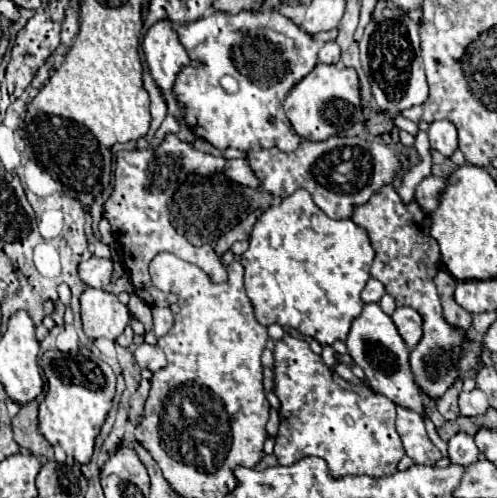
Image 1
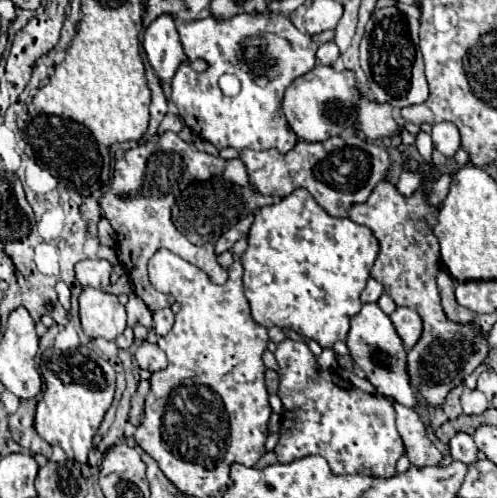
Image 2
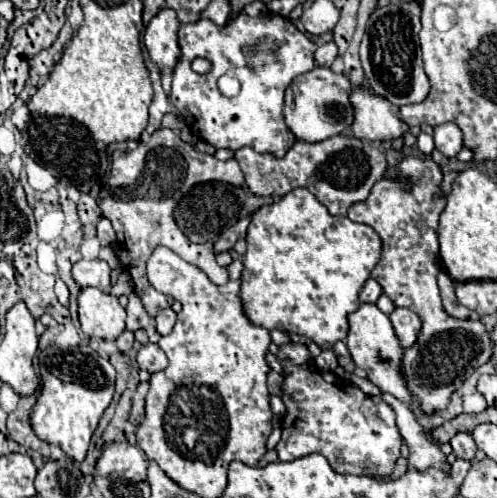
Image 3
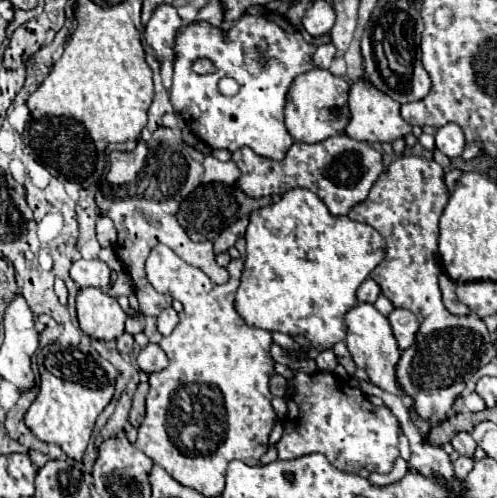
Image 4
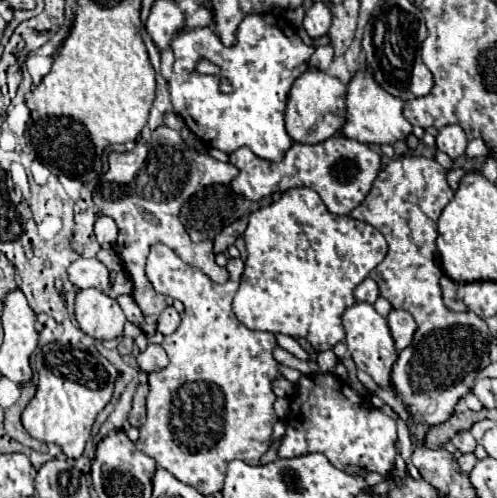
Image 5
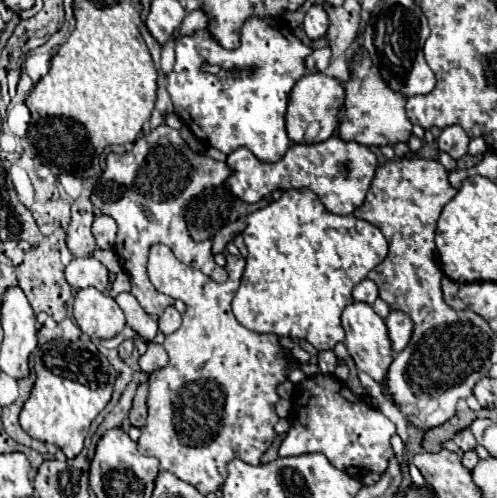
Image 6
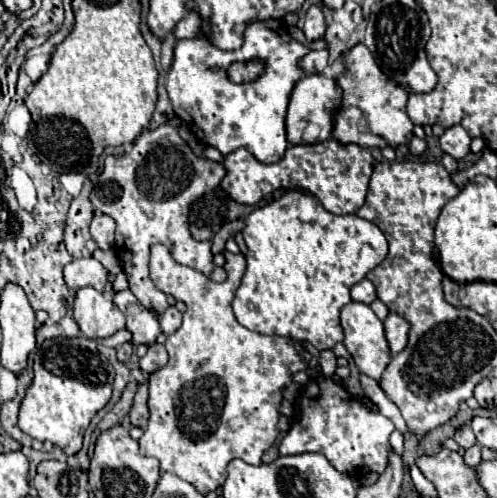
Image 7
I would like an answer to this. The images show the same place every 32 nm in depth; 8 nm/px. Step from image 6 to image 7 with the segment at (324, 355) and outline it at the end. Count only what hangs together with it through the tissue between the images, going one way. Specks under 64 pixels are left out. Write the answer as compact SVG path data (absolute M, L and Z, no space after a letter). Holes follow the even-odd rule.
M332 350L321 351L319 356L319 366L325 376L332 376L337 368L337 359Z

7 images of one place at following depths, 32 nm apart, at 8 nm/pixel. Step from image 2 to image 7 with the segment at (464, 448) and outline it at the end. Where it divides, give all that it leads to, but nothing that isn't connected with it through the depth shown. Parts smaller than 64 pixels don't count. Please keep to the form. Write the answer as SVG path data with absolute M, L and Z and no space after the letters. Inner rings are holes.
M462 426L462 428L458 428L456 434L454 434L454 440L456 440L458 446L462 446L464 450L468 450L468 448L472 448L472 446L476 444L476 438L474 438L470 426Z

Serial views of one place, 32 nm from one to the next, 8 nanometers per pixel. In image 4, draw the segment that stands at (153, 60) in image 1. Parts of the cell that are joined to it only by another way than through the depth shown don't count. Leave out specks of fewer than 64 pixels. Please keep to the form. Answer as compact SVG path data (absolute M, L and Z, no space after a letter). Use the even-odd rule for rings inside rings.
M162 4L160 8L156 8L150 22L146 24L146 30L144 30L146 42L154 50L154 56L160 64L166 58L170 58L170 60L176 58L174 42L176 42L176 32L182 24L184 22L180 20L176 8L168 6L168 4Z

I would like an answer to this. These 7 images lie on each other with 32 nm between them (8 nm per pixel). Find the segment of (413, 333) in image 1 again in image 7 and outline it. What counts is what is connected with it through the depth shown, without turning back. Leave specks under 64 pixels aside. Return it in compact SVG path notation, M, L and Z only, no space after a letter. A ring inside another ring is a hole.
M390 314L386 320L384 320L384 328L386 328L386 340L390 344L390 350L396 354L396 352L402 352L408 344L408 332L410 332L410 324L404 316L400 314Z

